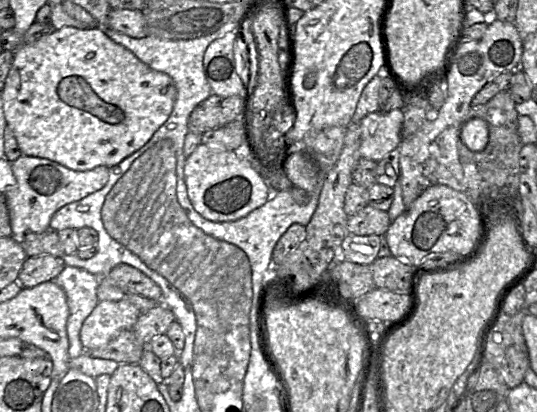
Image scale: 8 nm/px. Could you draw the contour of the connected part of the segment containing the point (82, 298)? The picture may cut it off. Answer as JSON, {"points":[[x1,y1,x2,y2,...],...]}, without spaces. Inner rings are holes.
{"points":[[65,266,55,278,55,282,66,294,69,308,66,333,71,359,85,352,80,341,80,328,99,302,97,288,101,278,103,277,98,277,85,269,70,266]]}

